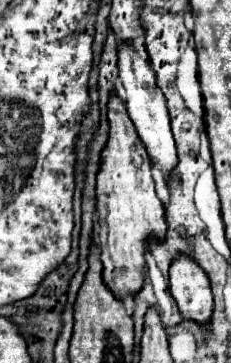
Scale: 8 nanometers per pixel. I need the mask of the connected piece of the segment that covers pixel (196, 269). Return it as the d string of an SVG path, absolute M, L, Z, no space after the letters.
M178 254L170 264L170 292L182 314L196 322L210 318L214 300L210 280L202 266L188 254Z

